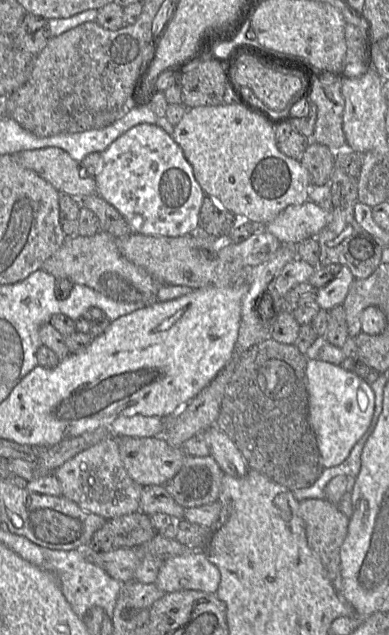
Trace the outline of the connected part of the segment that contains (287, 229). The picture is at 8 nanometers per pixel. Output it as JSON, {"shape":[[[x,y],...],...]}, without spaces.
{"shape":[[[310,200],[298,205],[289,205],[264,229],[273,234],[282,244],[298,244],[316,237],[328,223],[328,210]]]}

